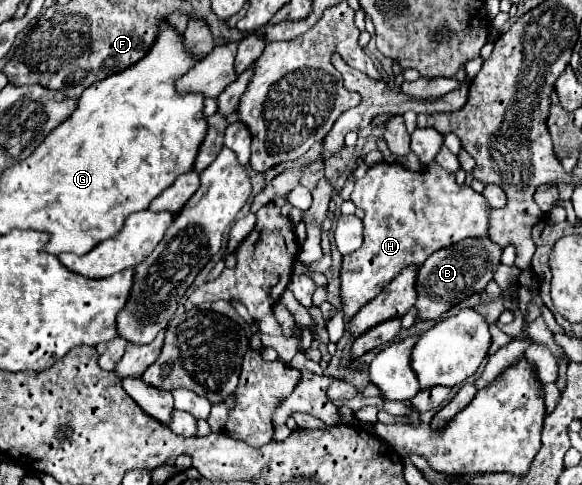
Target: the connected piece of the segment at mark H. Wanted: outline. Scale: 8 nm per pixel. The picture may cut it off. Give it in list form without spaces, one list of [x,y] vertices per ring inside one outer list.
[[[436,161],[424,165],[420,171],[410,171],[398,163],[376,163],[362,179],[354,183],[350,201],[364,209],[364,241],[362,247],[350,255],[342,257],[340,271],[340,303],[342,315],[354,317],[370,299],[374,299],[402,269],[410,265],[422,265],[434,251],[458,243],[468,237],[488,235],[488,213],[486,201],[468,185],[458,185],[454,173],[442,169]]]

